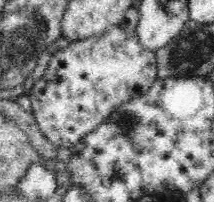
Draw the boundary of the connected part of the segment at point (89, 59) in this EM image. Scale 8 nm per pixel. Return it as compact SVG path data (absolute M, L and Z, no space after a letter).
M110 26L102 35L70 42L52 54L43 76L30 90L32 113L46 139L57 147L71 148L116 108L144 95L158 79L157 69L155 51L140 45L135 31Z

